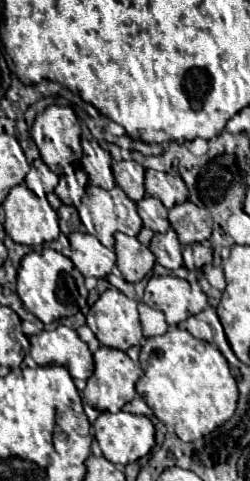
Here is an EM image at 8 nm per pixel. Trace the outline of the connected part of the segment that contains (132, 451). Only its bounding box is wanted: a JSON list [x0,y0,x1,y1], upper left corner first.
[94,411,154,465]

